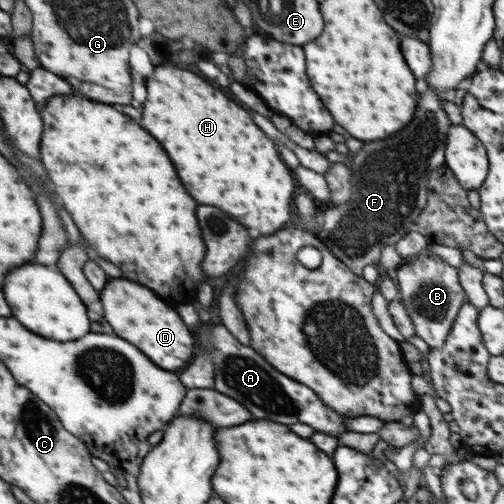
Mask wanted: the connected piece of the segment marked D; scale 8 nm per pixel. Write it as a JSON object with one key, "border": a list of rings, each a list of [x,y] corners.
{"border":[[[110,280],[102,290],[102,306],[104,318],[116,330],[116,334],[134,346],[142,346],[158,366],[166,366],[166,370],[184,368],[194,352],[194,338],[186,324],[180,320],[178,312],[166,306],[152,290],[130,282],[130,280]]]}

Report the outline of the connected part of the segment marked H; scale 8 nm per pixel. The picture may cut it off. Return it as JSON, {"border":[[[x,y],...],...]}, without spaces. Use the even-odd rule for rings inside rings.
{"border":[[[172,64],[156,66],[152,78],[146,82],[146,90],[148,98],[144,102],[142,126],[162,142],[162,148],[172,158],[188,194],[196,202],[218,206],[220,210],[234,214],[238,222],[246,222],[246,226],[250,226],[248,229],[256,235],[272,236],[279,232],[290,220],[295,188],[293,174],[280,160],[274,142],[254,124],[252,116],[198,74],[174,68]]]}

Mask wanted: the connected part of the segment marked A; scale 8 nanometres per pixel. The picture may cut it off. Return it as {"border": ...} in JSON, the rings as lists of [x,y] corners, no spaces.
{"border":[[[224,326],[212,328],[210,334],[200,334],[200,342],[202,348],[204,346],[214,348],[212,360],[216,368],[216,390],[244,404],[256,418],[282,422],[282,424],[302,422],[316,428],[318,432],[332,436],[351,431],[343,423],[342,418],[345,417],[328,410],[328,406],[320,402],[320,398],[309,386],[278,372],[258,351],[244,346]]]}

